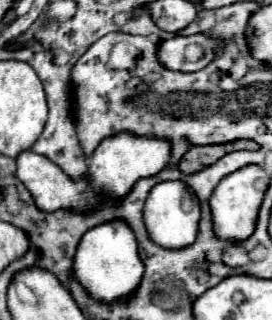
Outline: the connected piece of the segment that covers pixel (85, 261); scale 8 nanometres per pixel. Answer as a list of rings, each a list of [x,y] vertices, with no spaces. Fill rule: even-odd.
[[[122,219],[100,223],[82,235],[74,257],[74,277],[82,283],[82,287],[86,287],[90,297],[104,303],[126,299],[126,295],[138,287],[142,273],[144,267],[138,257],[134,231]]]

